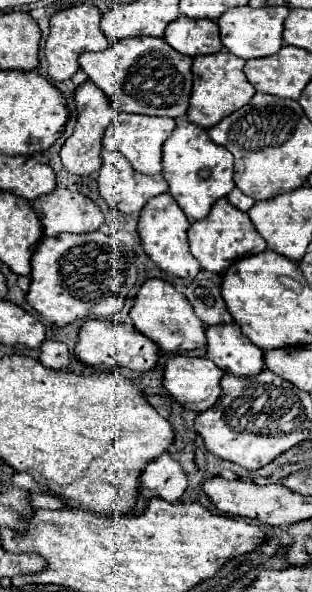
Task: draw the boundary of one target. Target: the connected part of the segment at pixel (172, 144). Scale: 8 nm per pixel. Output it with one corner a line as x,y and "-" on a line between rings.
184,118
176,120
176,128
164,142
162,154
162,176
170,184
170,194
176,198
188,220
200,220
208,216
210,206
234,188
232,154
224,146
216,144
204,128

